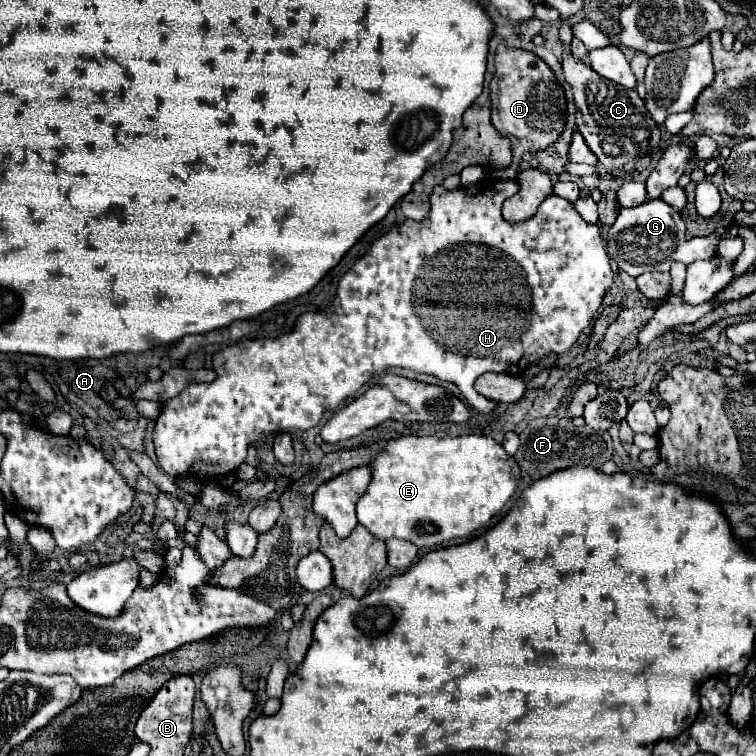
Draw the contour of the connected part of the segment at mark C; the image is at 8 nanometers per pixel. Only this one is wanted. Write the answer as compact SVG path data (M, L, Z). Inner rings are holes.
M569 51L563 53L563 73L573 89L573 99L577 107L575 125L589 149L605 167L605 171L613 177L625 179L647 169L651 161L651 151L661 141L661 133L655 121L645 111L645 103L637 95L637 91L601 79L589 65L585 65Z

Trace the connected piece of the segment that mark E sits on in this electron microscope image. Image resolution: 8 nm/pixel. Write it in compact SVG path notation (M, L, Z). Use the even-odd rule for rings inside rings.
M485 435L393 439L371 469L373 479L357 503L359 523L383 541L397 537L427 549L487 527L521 479L517 461Z

